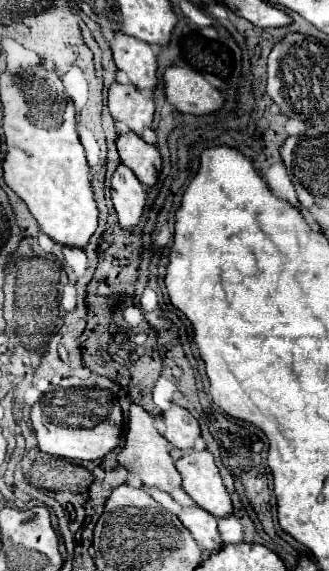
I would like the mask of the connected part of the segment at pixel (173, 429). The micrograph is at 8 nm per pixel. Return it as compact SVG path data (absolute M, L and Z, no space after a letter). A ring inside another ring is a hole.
M173 405L169 411L161 413L161 421L163 421L161 435L173 447L183 451L193 449L195 439L199 437L199 423L187 409Z

